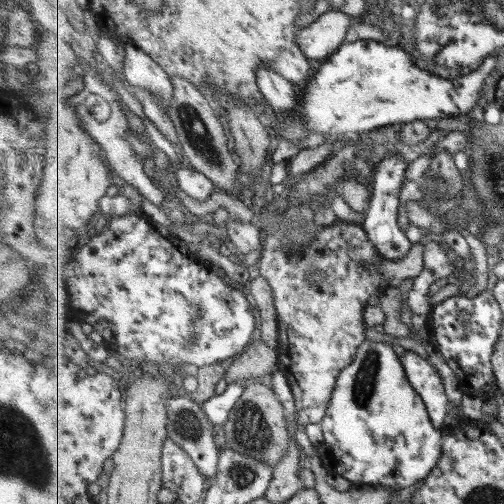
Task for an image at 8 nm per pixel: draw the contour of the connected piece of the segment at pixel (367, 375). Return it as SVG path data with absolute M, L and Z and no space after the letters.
M367 340L359 347L354 363L342 371L326 416L320 423L327 448L318 453L329 475L342 476L354 487L381 485L395 490L424 482L443 454L443 433L432 422L423 397L406 374L393 344Z

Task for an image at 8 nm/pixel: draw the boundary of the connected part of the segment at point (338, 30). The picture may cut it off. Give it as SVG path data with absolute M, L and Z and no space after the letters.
M331 9L322 13L299 34L299 47L309 58L330 57L346 42L345 36L352 18L339 10Z

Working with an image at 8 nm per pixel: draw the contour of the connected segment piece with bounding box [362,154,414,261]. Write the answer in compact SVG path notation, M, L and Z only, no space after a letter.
M398 154L385 156L374 169L374 176L369 183L371 186L371 202L364 218L363 228L366 229L370 240L374 242L379 254L388 261L400 261L405 259L412 250L414 244L407 238L404 230L397 224L397 210L399 210L399 191L406 180L409 163Z

